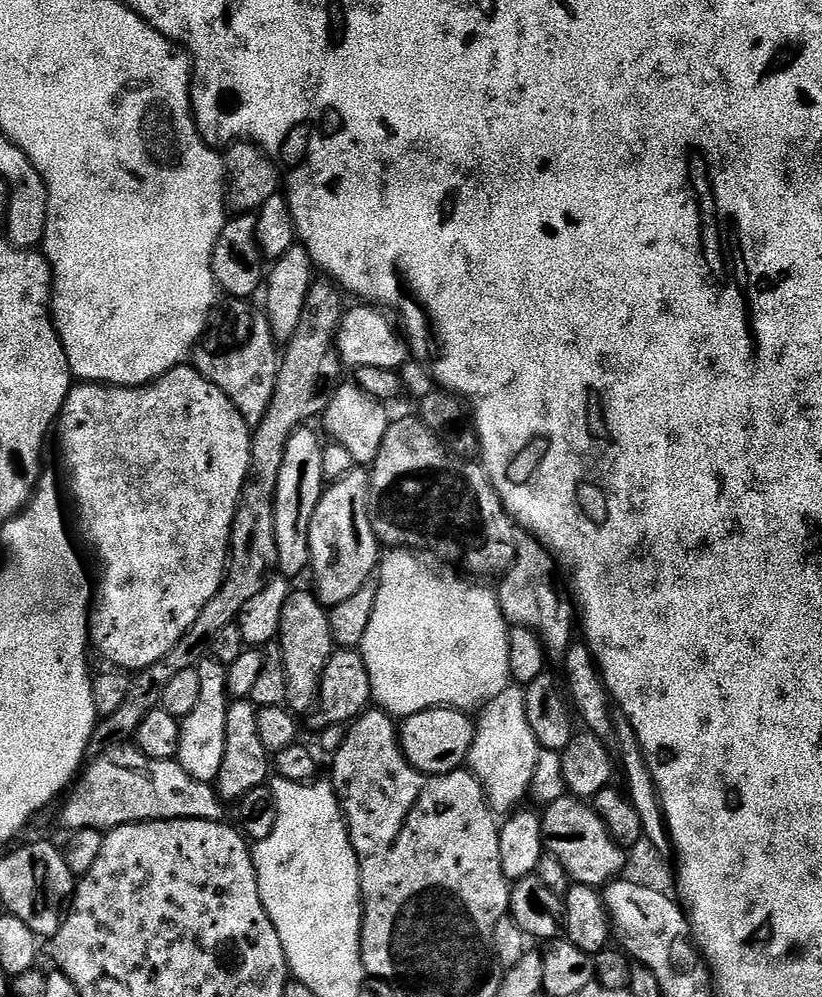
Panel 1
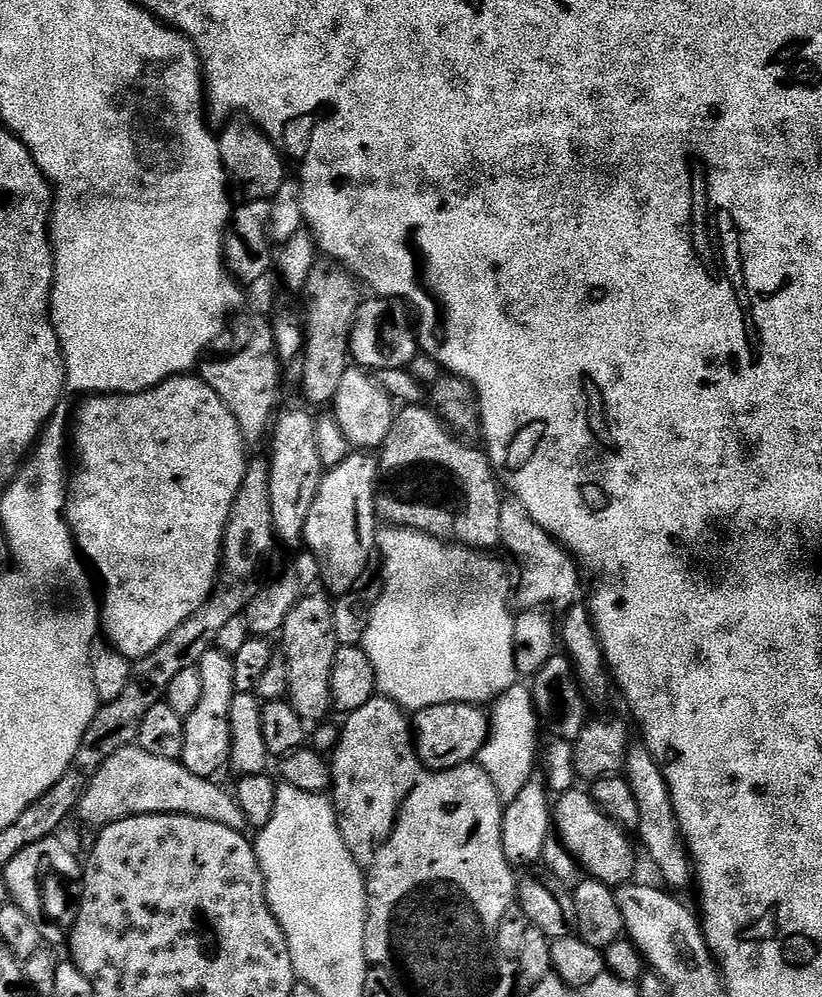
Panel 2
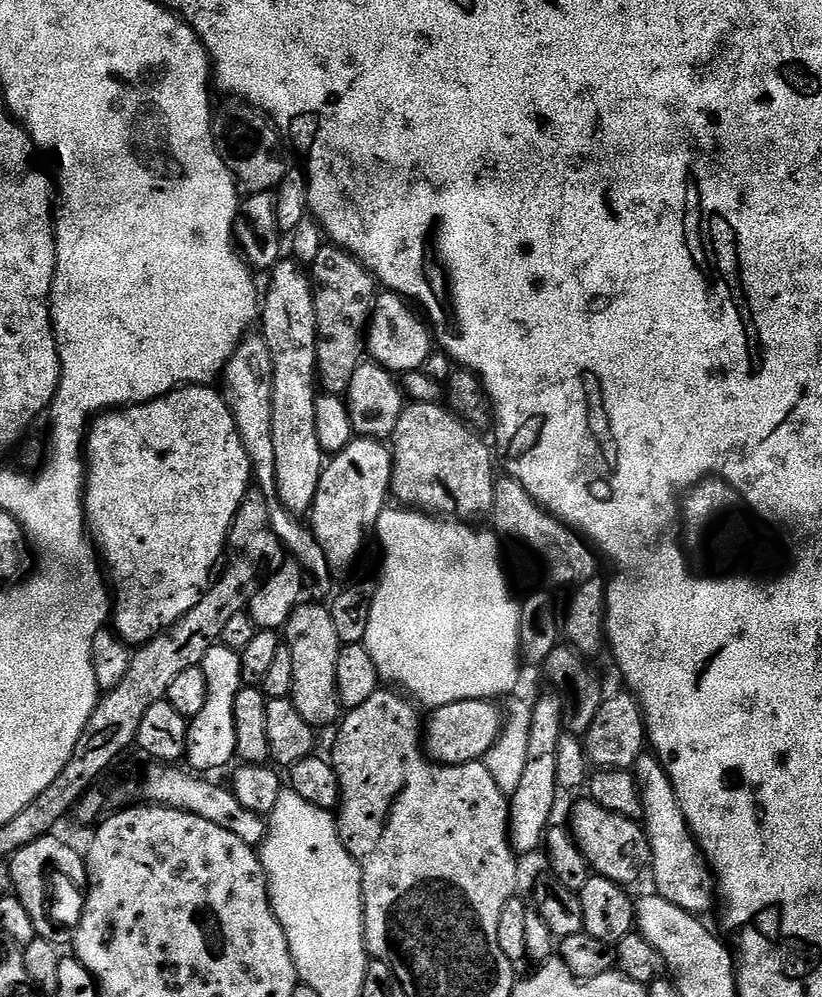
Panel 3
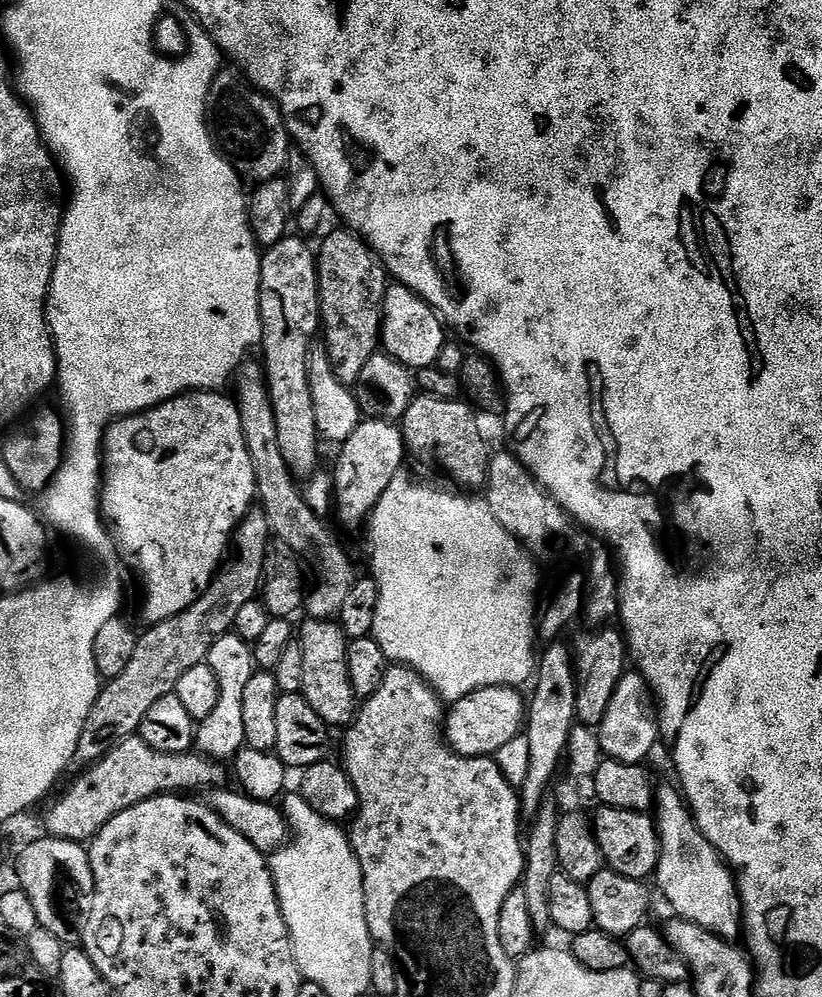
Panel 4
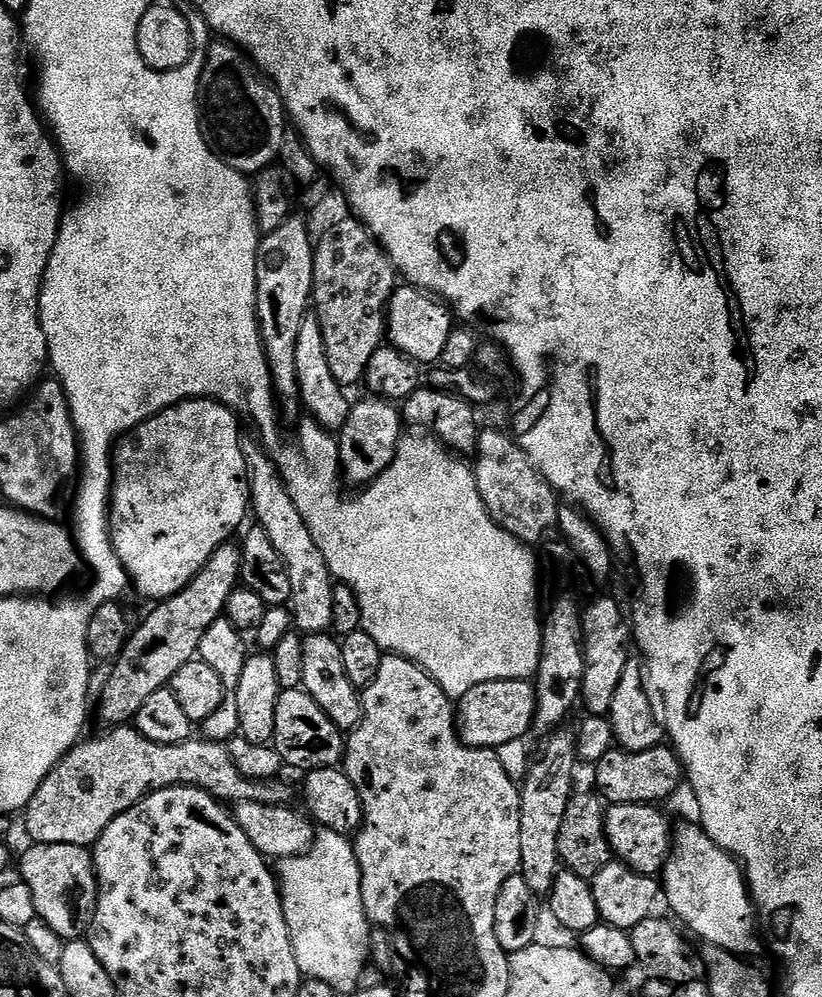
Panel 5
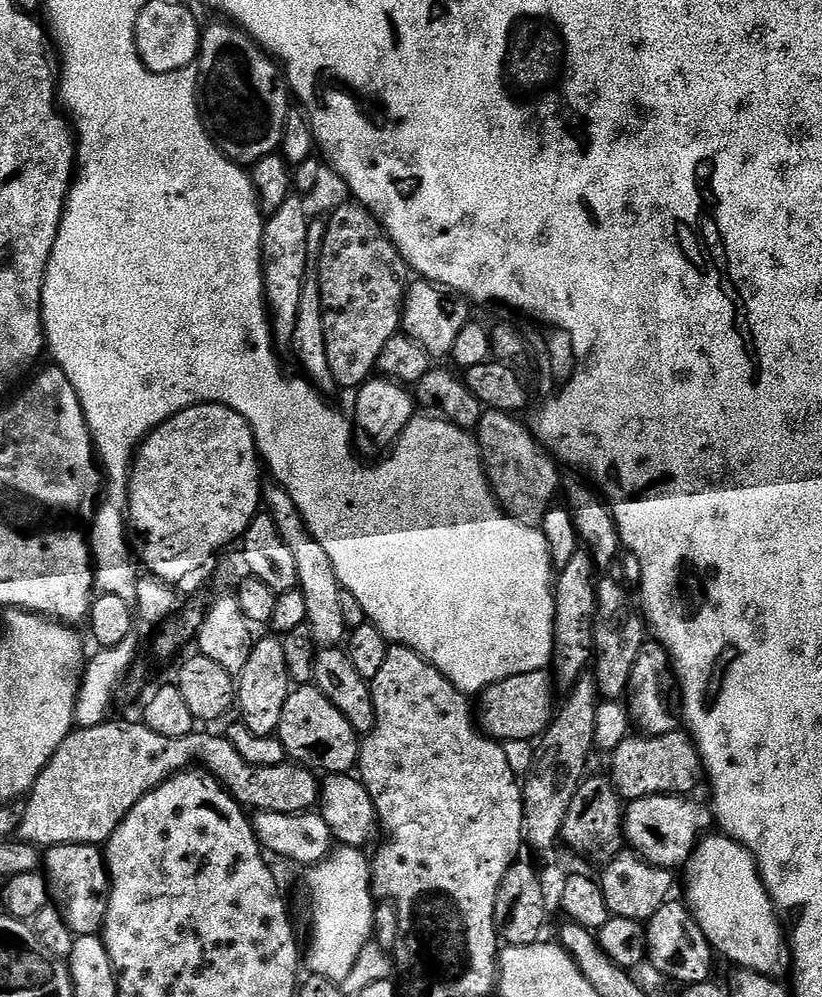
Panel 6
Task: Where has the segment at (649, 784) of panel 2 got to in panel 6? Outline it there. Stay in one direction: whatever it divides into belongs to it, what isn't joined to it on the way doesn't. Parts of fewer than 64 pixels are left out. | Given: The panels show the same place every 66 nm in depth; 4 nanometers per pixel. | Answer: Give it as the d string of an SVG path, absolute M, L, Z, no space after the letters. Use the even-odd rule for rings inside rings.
M715 835L701 839L688 859L686 865L688 909L692 911L692 916L698 922L702 934L706 934L708 943L719 955L721 952L726 959L733 960L737 969L761 973L773 978L785 977L792 965L791 947L785 937L782 939L781 921L776 914L772 899L769 898L764 883L761 881L760 871L756 869L756 860L736 840L732 840L726 835Z

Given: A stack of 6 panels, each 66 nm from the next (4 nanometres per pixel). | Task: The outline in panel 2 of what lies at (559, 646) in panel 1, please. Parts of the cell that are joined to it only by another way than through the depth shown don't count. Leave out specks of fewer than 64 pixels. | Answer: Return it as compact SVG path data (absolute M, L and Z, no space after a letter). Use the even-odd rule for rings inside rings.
M515 502L501 503L502 510L500 543L516 555L520 563L520 585L515 585L514 600L520 603L521 609L543 608L551 609L553 613L564 614L572 605L577 603L576 595L580 592L581 569L576 563L576 557L559 544L554 537L534 518L530 518L527 510Z

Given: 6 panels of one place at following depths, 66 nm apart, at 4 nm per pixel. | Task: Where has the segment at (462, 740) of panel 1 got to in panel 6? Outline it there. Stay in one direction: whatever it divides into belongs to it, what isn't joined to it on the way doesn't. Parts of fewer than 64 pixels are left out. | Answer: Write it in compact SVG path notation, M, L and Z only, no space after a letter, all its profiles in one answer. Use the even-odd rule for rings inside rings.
M547 671L518 674L502 682L492 684L479 693L478 724L485 736L497 741L529 740L535 741L543 736L554 715L554 680Z

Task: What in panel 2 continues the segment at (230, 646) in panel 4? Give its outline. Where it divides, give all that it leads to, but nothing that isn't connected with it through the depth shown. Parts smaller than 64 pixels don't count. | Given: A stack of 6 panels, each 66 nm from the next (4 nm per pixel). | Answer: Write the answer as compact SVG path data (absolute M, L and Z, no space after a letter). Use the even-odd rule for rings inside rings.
M215 650L202 654L198 665L202 674L202 699L199 700L198 706L194 709L194 714L184 717L184 733L185 740L182 741L182 754L180 755L180 763L186 766L186 770L190 770L190 774L198 774L199 776L215 777L215 772L220 772L226 768L228 764L228 755L230 754L230 702L236 696L236 687L232 679L234 678L234 666L232 658Z

